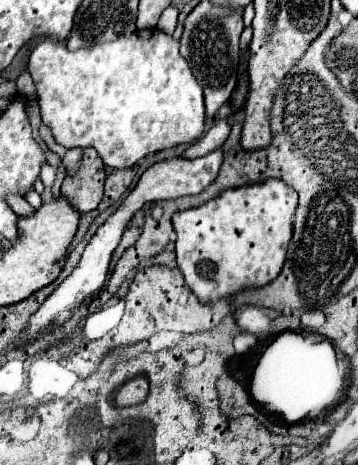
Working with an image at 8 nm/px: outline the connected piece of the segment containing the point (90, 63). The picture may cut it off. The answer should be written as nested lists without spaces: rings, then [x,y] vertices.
[[[142,29],[114,41],[70,51],[64,41],[40,41],[28,59],[28,71],[36,85],[42,123],[52,129],[58,145],[66,149],[94,147],[112,169],[134,167],[150,153],[196,141],[204,131],[204,95],[186,59],[178,51],[178,41],[160,29]]]

